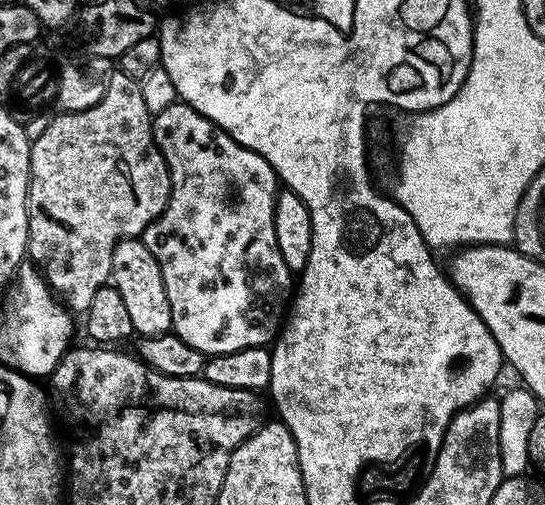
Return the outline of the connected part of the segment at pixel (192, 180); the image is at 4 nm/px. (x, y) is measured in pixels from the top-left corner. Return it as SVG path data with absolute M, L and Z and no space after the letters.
M182 100L172 101L171 105L165 107L161 113L154 115L153 129L155 131L155 143L159 145L159 150L163 153L163 158L171 170L171 195L166 208L143 229L141 240L151 248L153 256L161 268L161 276L165 280L165 292L169 296L171 330L181 340L185 340L185 344L197 348L205 356L228 354L245 348L267 346L274 343L284 325L285 311L293 298L293 285L291 286L293 272L287 267L285 260L281 260L281 248L277 248L275 196L281 189L281 183L275 176L275 170L260 154L234 142L226 132L213 125L208 118L201 116Z

